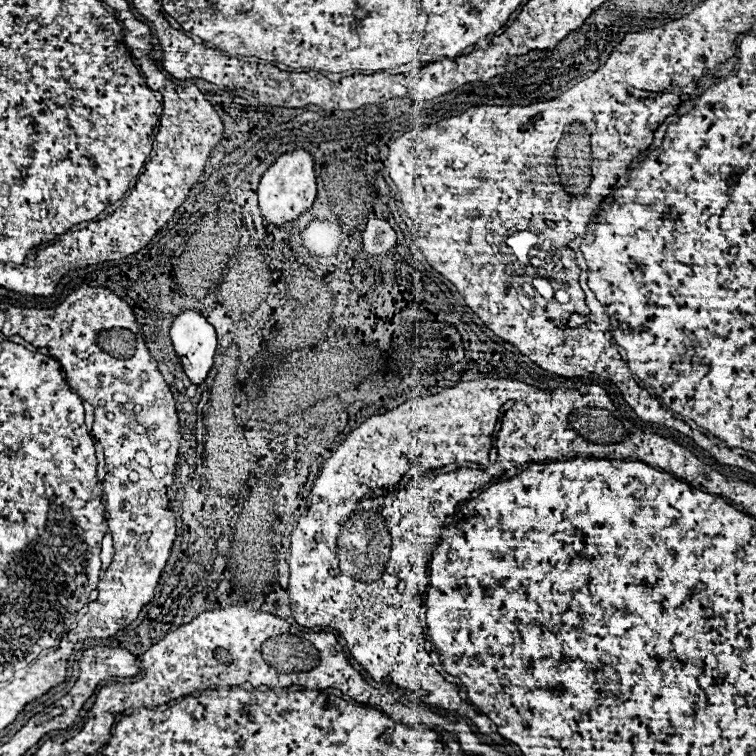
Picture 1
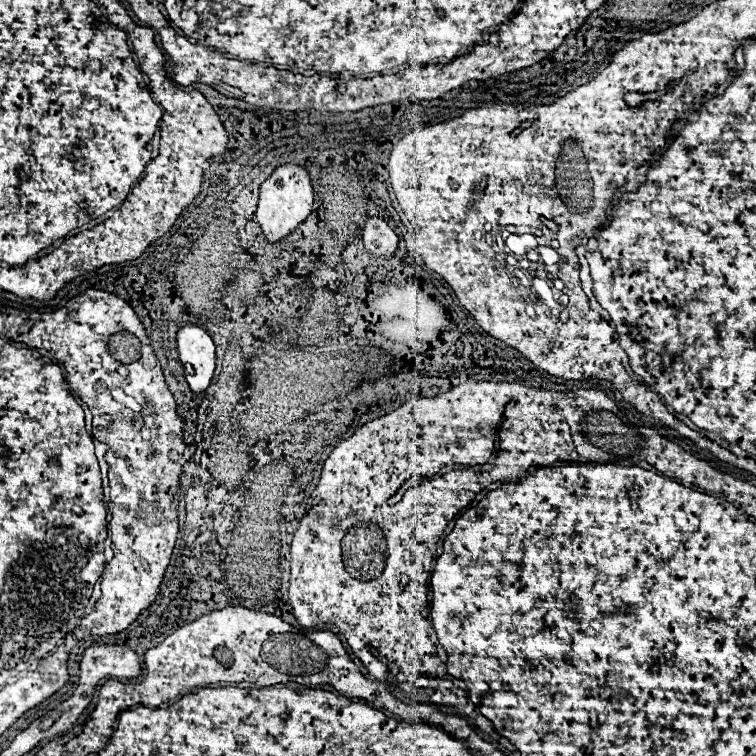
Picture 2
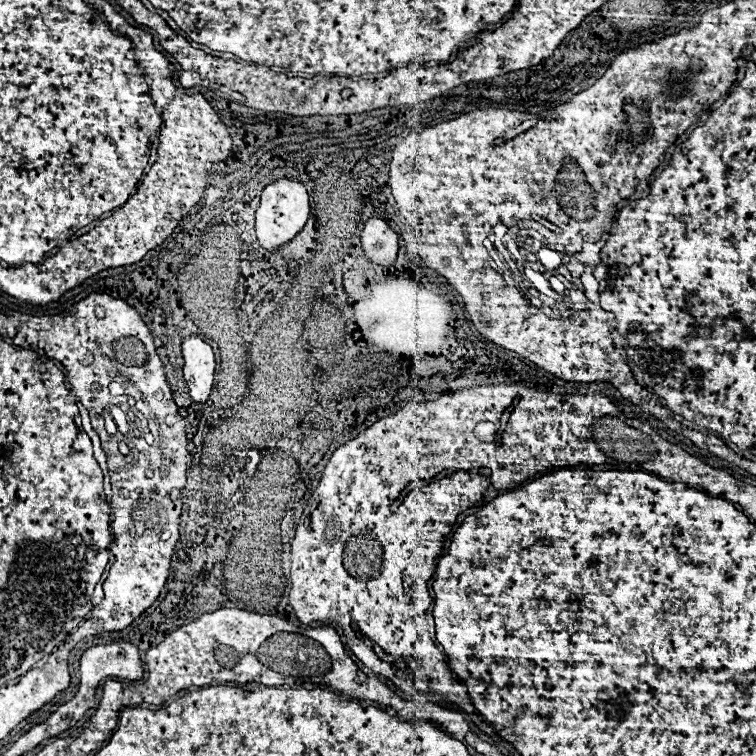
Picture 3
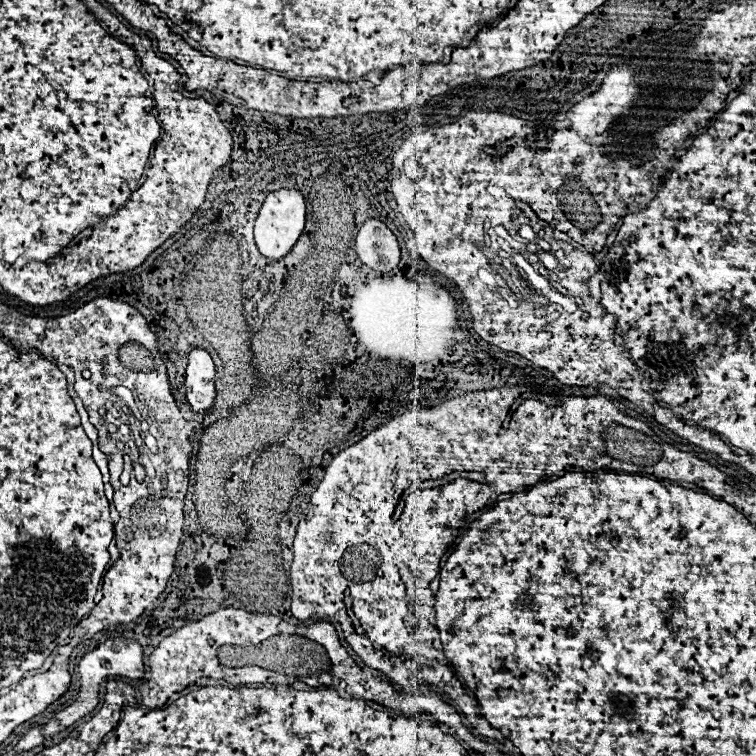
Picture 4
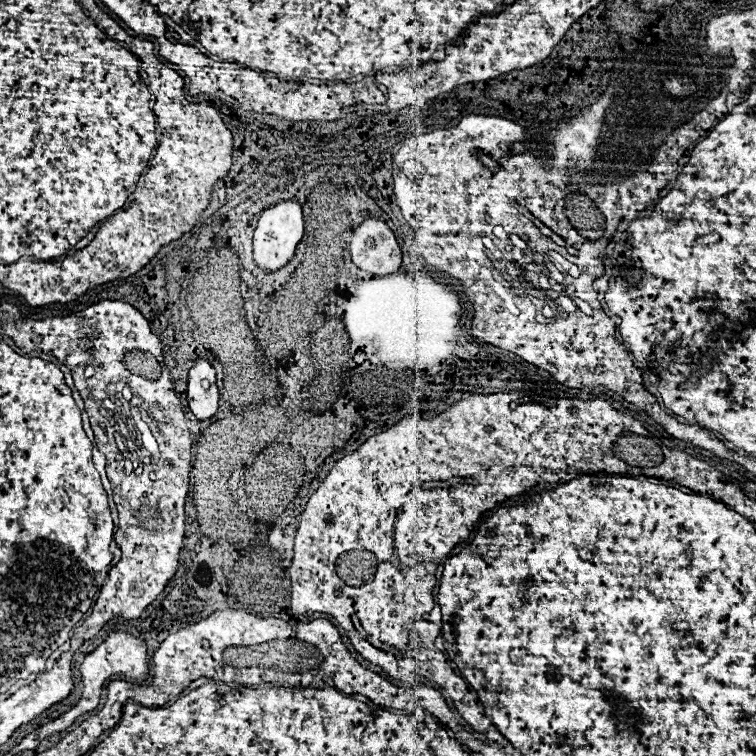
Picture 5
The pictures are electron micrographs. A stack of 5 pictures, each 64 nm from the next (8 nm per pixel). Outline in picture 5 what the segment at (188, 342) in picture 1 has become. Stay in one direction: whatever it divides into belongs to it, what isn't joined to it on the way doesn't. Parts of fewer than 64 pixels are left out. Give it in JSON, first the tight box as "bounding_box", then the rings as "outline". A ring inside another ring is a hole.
{"bounding_box":[186,358,218,420],"outline":[[[206,358],[194,362],[188,370],[186,400],[198,420],[208,420],[218,412],[218,388],[214,368]]]}

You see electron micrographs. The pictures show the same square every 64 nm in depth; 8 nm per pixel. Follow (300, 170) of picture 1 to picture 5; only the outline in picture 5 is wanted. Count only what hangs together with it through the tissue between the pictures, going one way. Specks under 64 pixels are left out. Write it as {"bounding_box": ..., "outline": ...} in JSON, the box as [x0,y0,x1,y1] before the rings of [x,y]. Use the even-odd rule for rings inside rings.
{"bounding_box":[254,200,304,272],"outline":[[[280,200],[268,206],[256,224],[254,230],[254,260],[264,272],[274,272],[288,264],[294,256],[294,250],[304,234],[304,220],[302,220],[302,206],[298,200]]]}

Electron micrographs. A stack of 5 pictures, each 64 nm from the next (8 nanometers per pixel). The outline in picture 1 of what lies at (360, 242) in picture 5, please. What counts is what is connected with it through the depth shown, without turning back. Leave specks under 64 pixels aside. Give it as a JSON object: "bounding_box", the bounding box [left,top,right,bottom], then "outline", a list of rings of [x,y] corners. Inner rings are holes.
{"bounding_box":[362,218,396,256],"outline":[[[372,218],[366,222],[366,228],[362,232],[362,246],[368,254],[380,256],[392,250],[396,244],[396,232],[386,220]]]}

